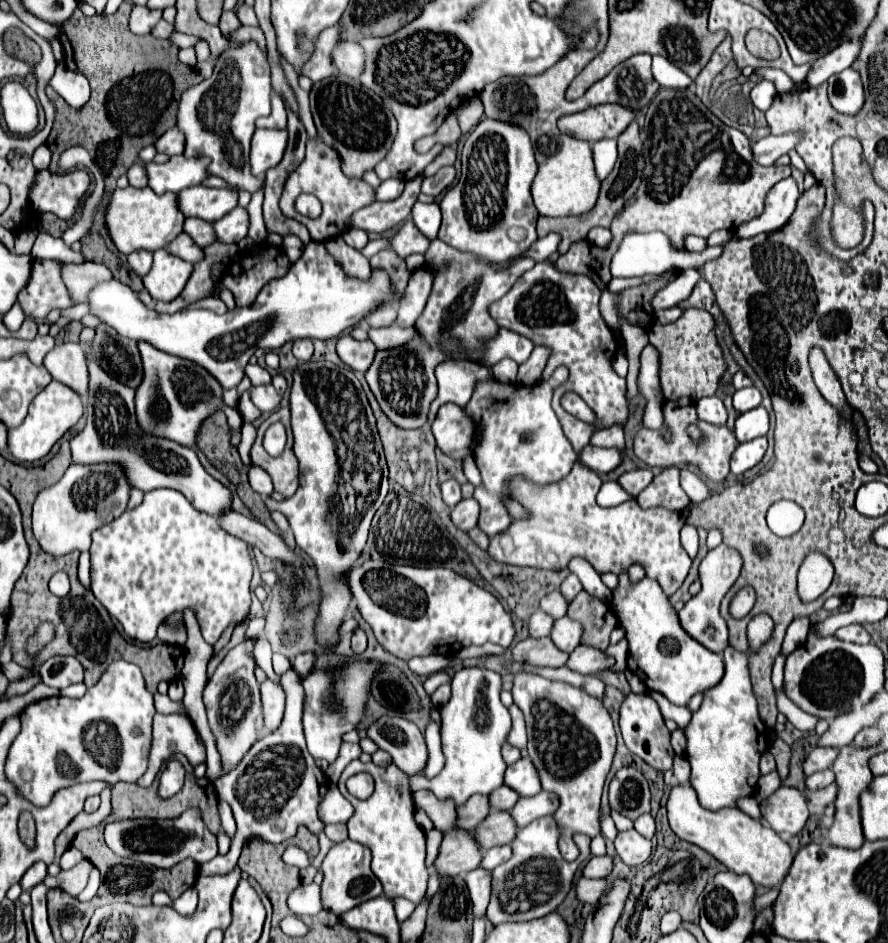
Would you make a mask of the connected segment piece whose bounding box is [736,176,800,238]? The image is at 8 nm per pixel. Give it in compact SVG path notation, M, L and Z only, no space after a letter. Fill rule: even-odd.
M784 178L782 182L778 182L774 186L774 190L768 194L768 208L762 216L758 216L758 220L744 224L742 228L736 230L736 234L740 238L750 238L762 232L772 232L782 228L782 224L792 216L794 208L796 208L796 200L798 200L800 192L796 186L796 180Z

